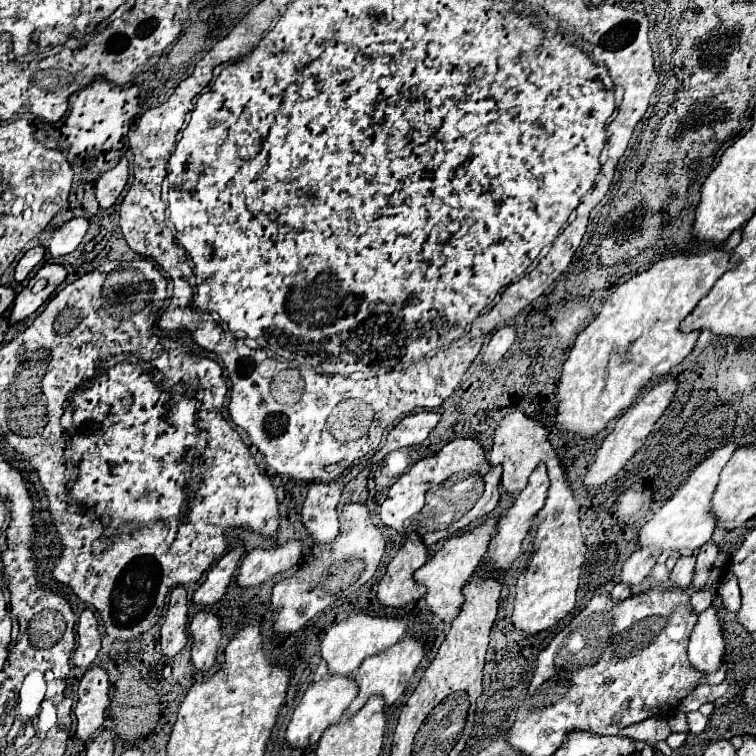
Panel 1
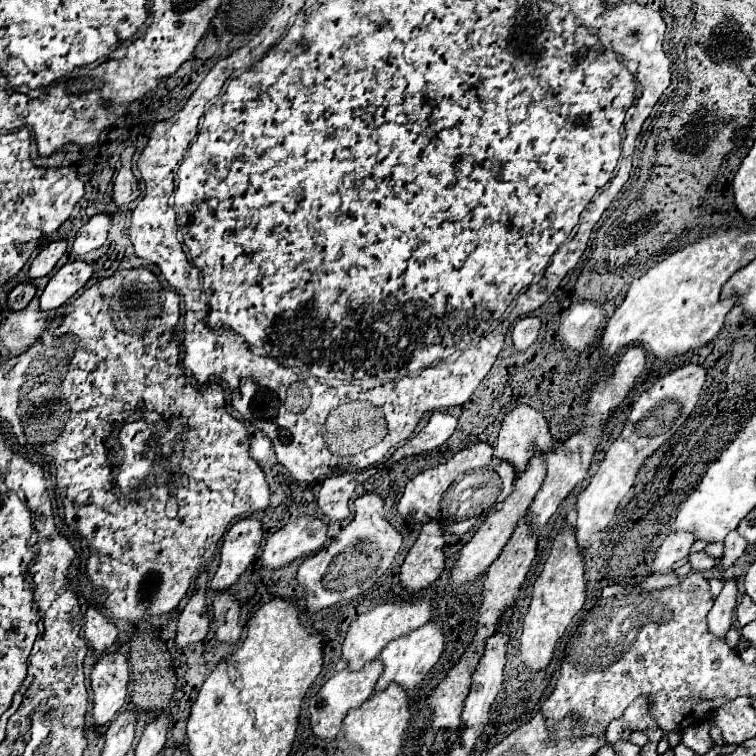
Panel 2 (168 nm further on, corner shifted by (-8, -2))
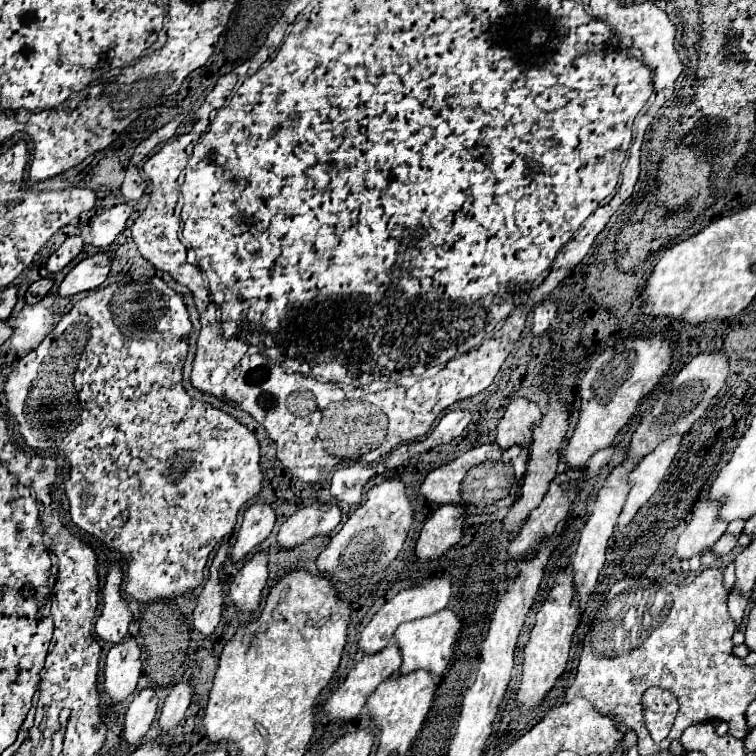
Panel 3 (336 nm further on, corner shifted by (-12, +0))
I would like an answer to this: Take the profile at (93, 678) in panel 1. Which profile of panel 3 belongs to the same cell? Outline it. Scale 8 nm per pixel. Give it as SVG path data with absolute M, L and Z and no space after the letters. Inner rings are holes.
M126 640L114 644L106 656L104 666L104 692L112 702L126 700L138 684L138 676L142 670L140 648L134 640Z

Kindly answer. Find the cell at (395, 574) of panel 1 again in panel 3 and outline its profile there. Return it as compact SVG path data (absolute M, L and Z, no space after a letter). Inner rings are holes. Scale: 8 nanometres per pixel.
M444 504L422 526L416 542L418 560L436 560L444 556L460 538L464 526L464 508Z

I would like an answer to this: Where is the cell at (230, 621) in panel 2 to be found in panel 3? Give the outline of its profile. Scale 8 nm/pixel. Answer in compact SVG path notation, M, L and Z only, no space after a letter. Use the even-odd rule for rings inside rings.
M258 552L234 576L234 580L232 580L230 588L228 588L228 596L234 602L236 610L248 612L248 614L258 610L260 594L262 594L262 588L264 588L264 584L268 580L266 562L268 562L266 554Z

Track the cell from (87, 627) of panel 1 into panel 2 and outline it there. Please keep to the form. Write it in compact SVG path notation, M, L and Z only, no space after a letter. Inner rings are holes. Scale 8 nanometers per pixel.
M90 606L86 612L84 636L92 644L92 648L98 654L102 654L104 650L108 650L114 644L114 640L118 636L118 628L114 622L108 622L106 616L96 606Z

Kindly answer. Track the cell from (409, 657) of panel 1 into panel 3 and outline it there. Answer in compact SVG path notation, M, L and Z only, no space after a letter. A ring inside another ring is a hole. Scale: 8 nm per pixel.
M442 610L442 612L434 614L434 616L426 616L426 618L402 624L394 632L394 640L396 640L398 650L402 654L400 674L410 674L414 670L426 670L426 672L432 674L434 680L438 680L440 674L446 670L446 666L450 662L452 644L456 640L458 630L460 630L460 620L450 610Z

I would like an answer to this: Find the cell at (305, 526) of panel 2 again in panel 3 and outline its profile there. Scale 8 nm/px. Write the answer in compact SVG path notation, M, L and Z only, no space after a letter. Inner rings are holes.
M312 504L292 514L278 530L278 546L292 550L314 536L330 534L342 520L342 512L334 504Z

